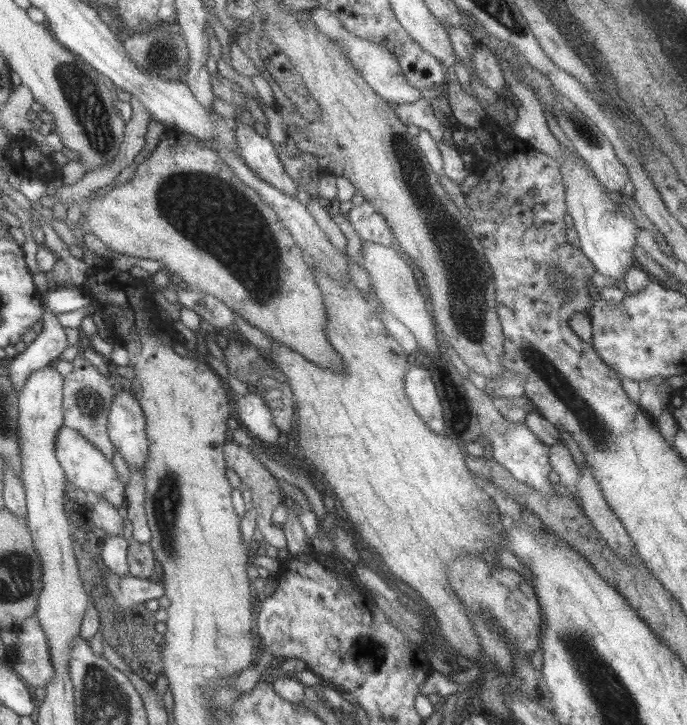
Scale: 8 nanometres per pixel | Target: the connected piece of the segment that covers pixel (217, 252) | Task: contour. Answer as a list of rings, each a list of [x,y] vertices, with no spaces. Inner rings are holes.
[[[165,128],[165,133],[162,134],[148,158],[137,166],[134,177],[113,189],[100,192],[99,197],[95,198],[86,207],[86,210],[82,211],[82,214],[86,216],[86,230],[95,234],[96,238],[100,238],[108,248],[128,256],[134,256],[134,258],[158,260],[163,264],[163,269],[174,279],[188,283],[190,288],[200,290],[204,294],[212,294],[212,296],[217,297],[234,313],[245,319],[248,324],[259,328],[272,341],[292,349],[292,351],[304,356],[306,360],[317,364],[320,368],[343,370],[343,362],[334,352],[334,348],[330,346],[330,342],[326,338],[326,332],[324,332],[327,327],[326,306],[324,306],[322,292],[320,292],[320,288],[314,280],[308,259],[296,246],[293,236],[286,230],[275,210],[253,188],[250,188],[212,147],[200,141],[196,136],[186,134],[178,128]]]

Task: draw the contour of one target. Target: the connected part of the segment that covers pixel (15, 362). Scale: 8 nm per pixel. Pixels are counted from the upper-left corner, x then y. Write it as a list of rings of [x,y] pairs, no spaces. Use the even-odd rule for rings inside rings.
[[[43,308],[43,325],[36,340],[28,344],[26,350],[17,354],[9,364],[10,378],[18,392],[26,384],[30,373],[59,360],[69,346],[65,327],[48,308]]]

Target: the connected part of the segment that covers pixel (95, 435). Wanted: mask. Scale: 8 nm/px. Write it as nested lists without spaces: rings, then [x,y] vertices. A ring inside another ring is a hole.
[[[82,355],[74,358],[71,364],[73,365],[72,372],[69,372],[63,379],[63,406],[65,409],[63,427],[72,428],[85,436],[94,446],[98,447],[106,460],[111,461],[116,450],[110,440],[107,425],[110,407],[117,395],[116,390],[112,387],[112,376],[101,373]]]

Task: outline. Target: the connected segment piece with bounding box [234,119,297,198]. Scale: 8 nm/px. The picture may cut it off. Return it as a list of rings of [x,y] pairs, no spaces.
[[[237,119],[234,130],[240,157],[251,172],[276,190],[296,198],[297,184],[285,171],[272,140],[256,133],[253,125],[244,124]]]

